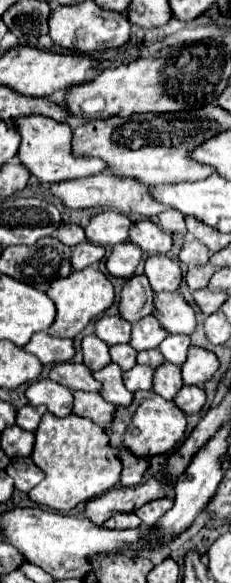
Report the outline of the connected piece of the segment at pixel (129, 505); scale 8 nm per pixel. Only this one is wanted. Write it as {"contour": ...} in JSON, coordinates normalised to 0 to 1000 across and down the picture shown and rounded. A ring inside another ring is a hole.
{"contour":[[[645,820],[636,827],[584,834],[584,837],[489,837],[481,844],[455,844],[446,851],[420,851],[411,858],[385,858],[368,864],[368,885],[411,902],[437,902],[498,882],[558,882],[610,871],[619,864],[706,854],[714,844],[688,837],[688,820]]]}

